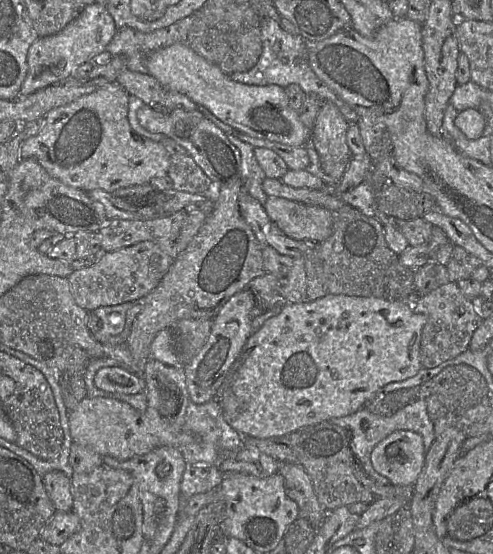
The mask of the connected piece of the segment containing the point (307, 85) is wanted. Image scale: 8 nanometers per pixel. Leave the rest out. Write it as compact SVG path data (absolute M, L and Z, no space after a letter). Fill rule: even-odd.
M263 18L260 21L260 31L262 40L262 54L257 64L249 71L235 72L230 74L230 78L236 82L248 85L278 85L286 88L291 84L299 85L306 95L314 94L322 102L329 101L334 103L341 111L344 118L351 124L357 121L357 114L354 110L342 101L325 83L323 83L312 70L308 60L308 43L299 34L291 34L284 31L281 26L273 19ZM274 43L281 44L278 53L272 49ZM282 57L288 58L287 63L281 61Z

